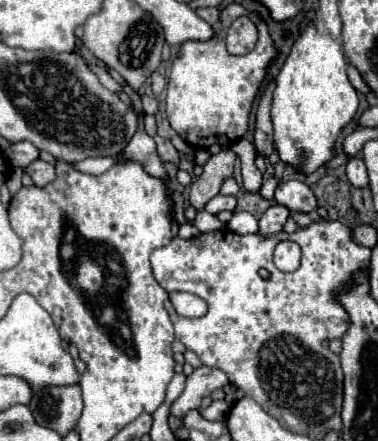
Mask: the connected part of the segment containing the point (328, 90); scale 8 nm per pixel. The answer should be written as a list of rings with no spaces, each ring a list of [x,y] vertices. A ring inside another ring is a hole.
[[[307,23],[299,37],[295,39],[291,53],[287,55],[279,75],[277,75],[277,87],[273,91],[273,107],[271,107],[271,119],[273,119],[273,140],[279,151],[281,161],[287,165],[293,165],[295,169],[303,171],[305,175],[311,175],[317,167],[327,163],[333,157],[333,143],[341,135],[341,131],[351,123],[351,119],[357,113],[359,99],[357,91],[347,79],[347,59],[343,55],[343,45],[335,37],[321,35],[313,23]]]

